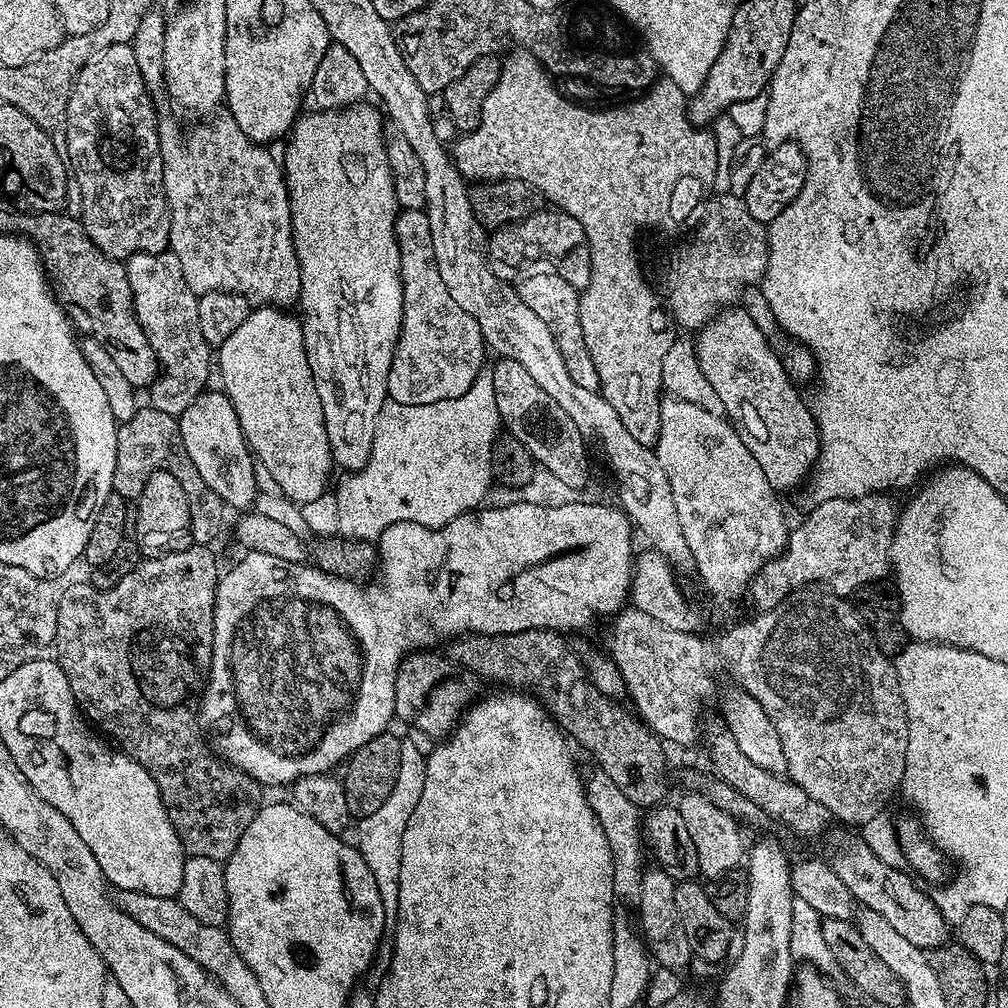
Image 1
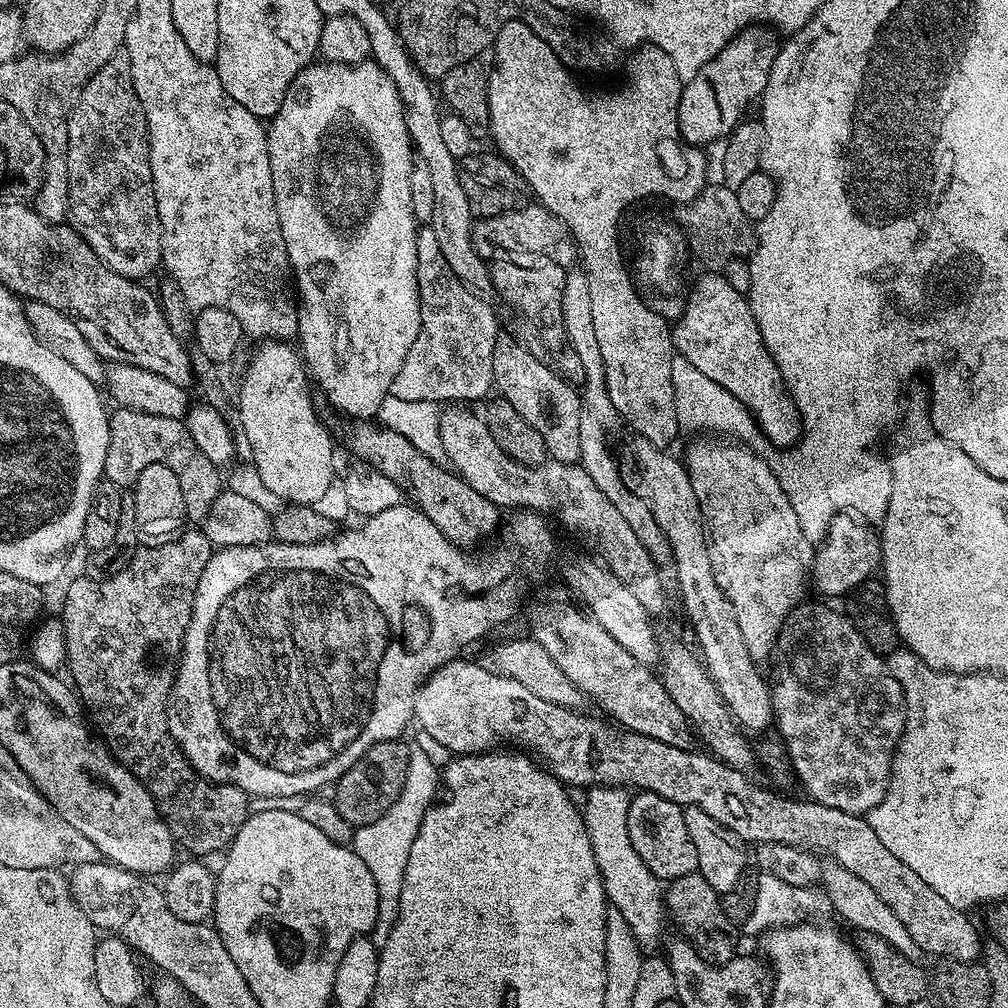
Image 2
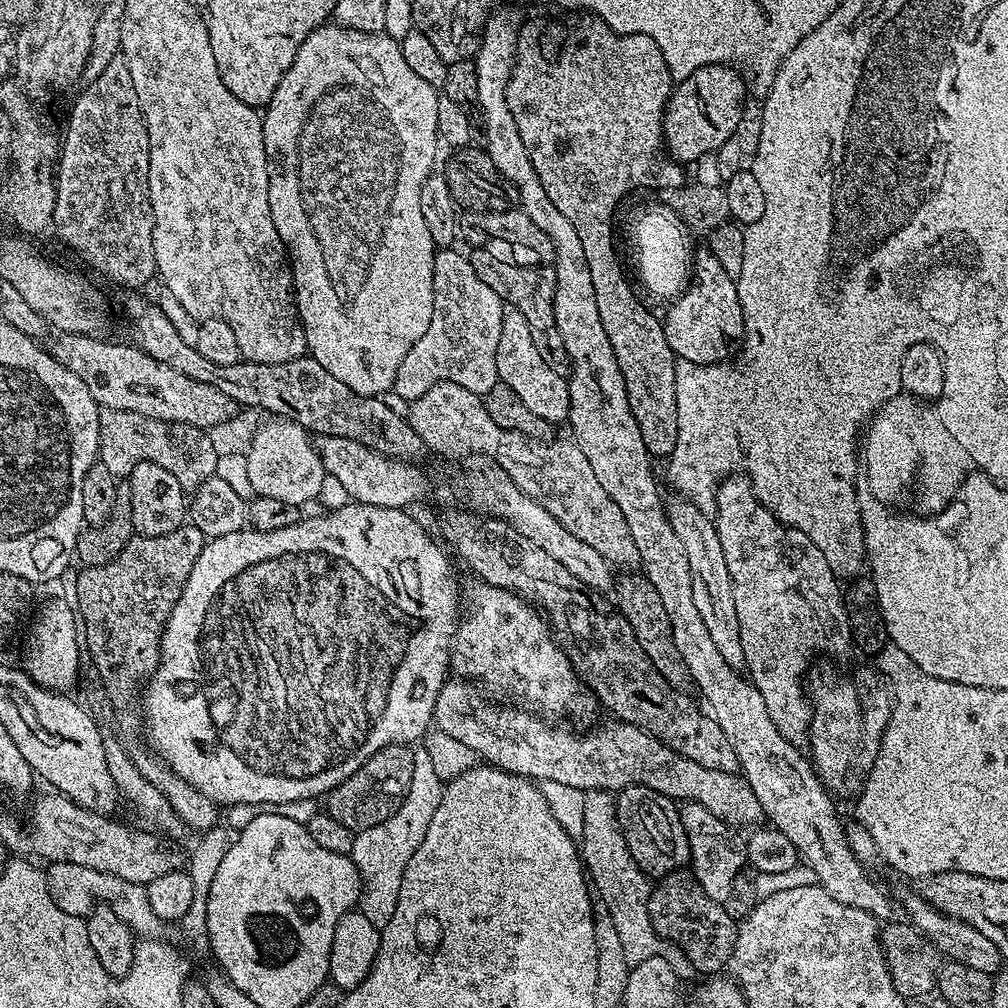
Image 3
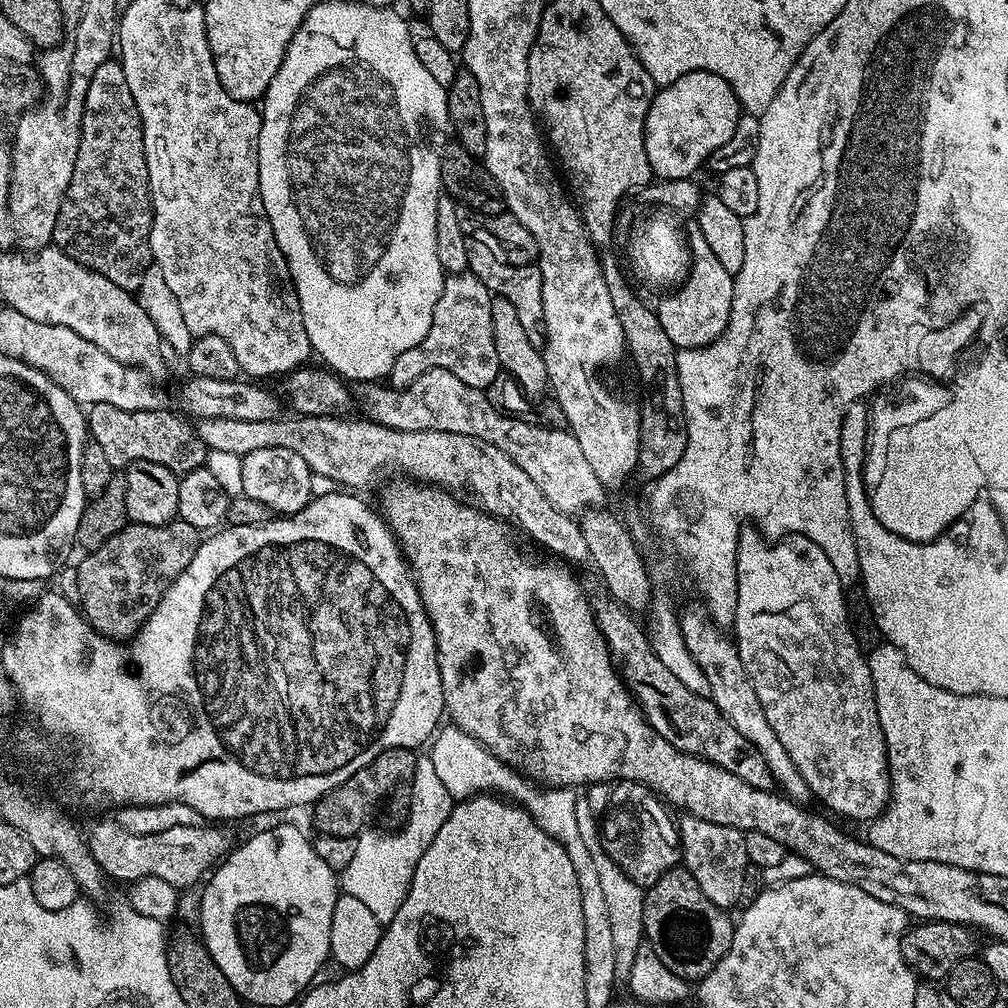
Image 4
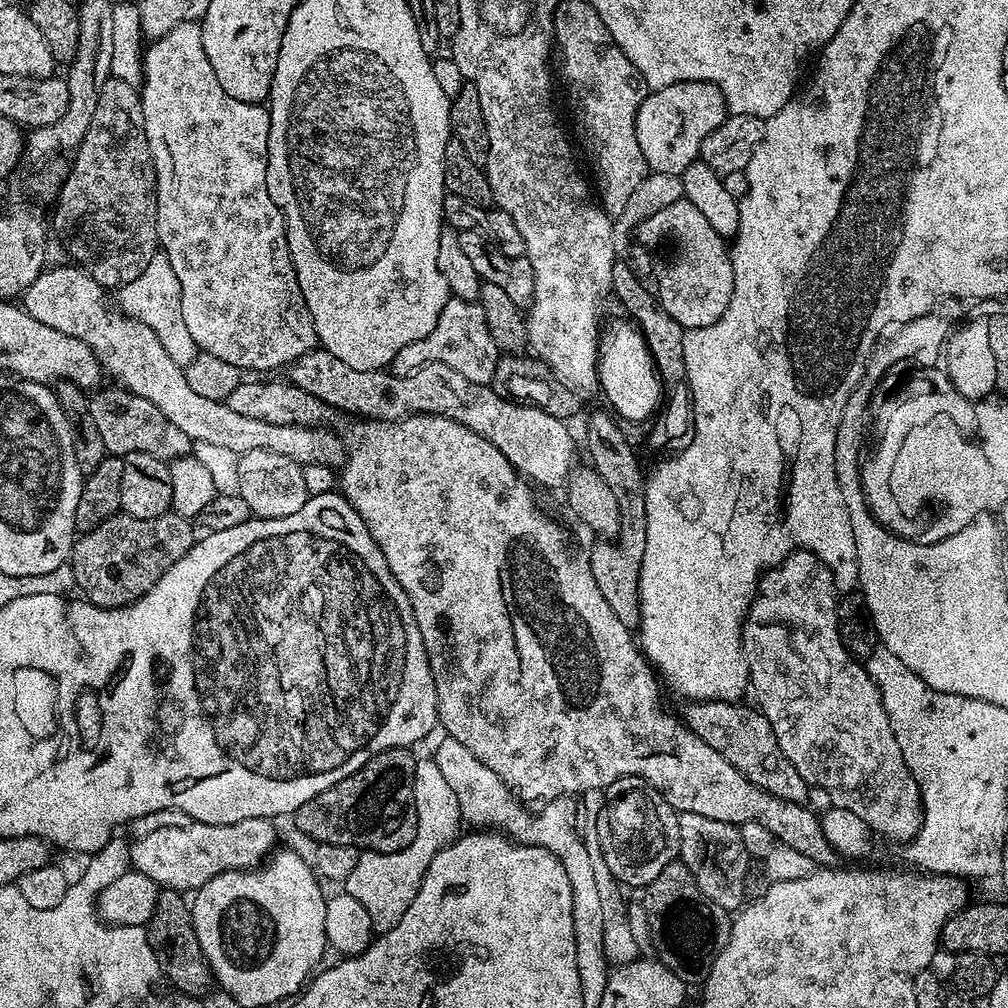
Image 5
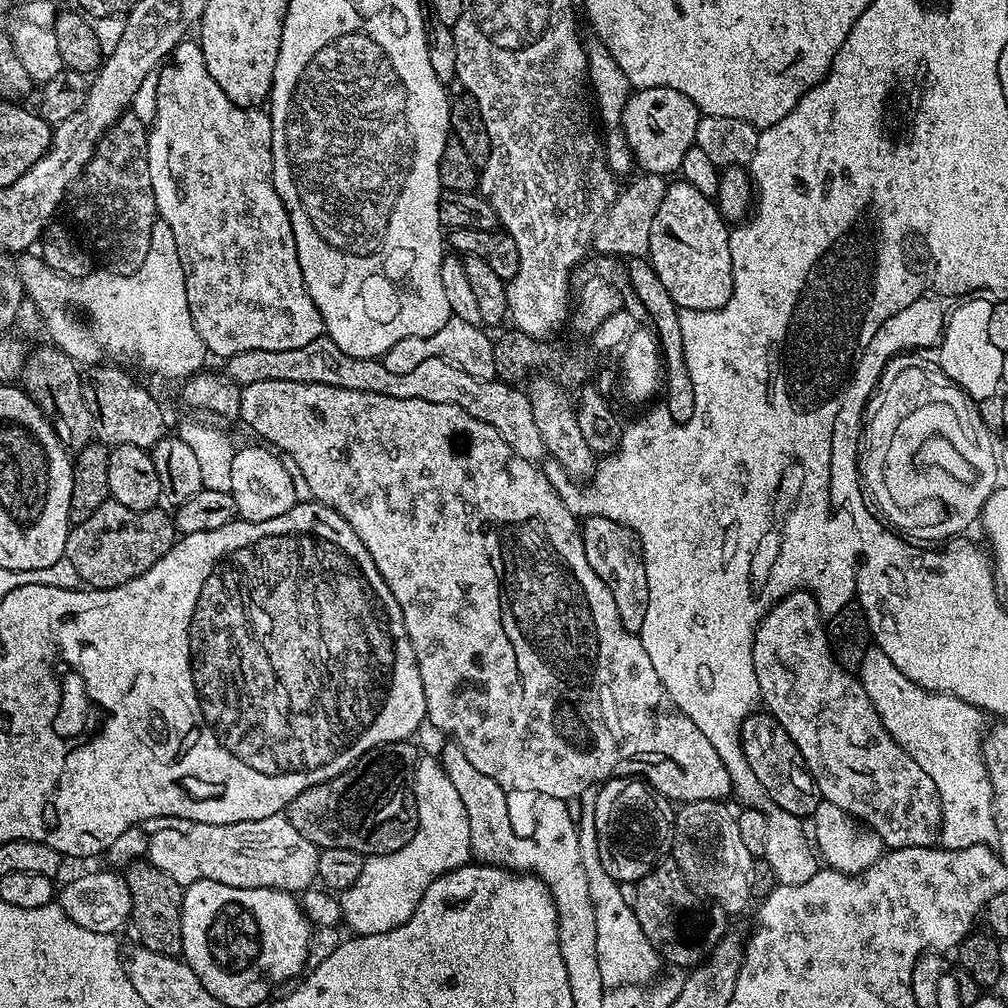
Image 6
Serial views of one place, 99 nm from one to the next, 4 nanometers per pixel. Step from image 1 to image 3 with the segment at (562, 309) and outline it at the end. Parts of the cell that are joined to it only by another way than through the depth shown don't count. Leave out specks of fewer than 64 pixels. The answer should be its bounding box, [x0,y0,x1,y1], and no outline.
[470,248,572,377]

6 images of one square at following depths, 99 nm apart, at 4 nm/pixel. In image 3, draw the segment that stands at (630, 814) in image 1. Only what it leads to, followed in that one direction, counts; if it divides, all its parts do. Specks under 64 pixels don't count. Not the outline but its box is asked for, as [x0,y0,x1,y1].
[578,790,696,982]

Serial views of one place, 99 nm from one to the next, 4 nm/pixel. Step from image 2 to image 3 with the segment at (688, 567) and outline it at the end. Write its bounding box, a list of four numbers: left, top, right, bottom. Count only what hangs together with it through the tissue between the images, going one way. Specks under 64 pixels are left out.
[666,498,744,670]

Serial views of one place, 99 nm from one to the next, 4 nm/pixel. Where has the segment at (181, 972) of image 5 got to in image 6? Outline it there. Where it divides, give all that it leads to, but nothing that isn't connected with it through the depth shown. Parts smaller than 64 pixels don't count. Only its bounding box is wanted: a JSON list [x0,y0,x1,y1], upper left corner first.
[123,858,182,957]

